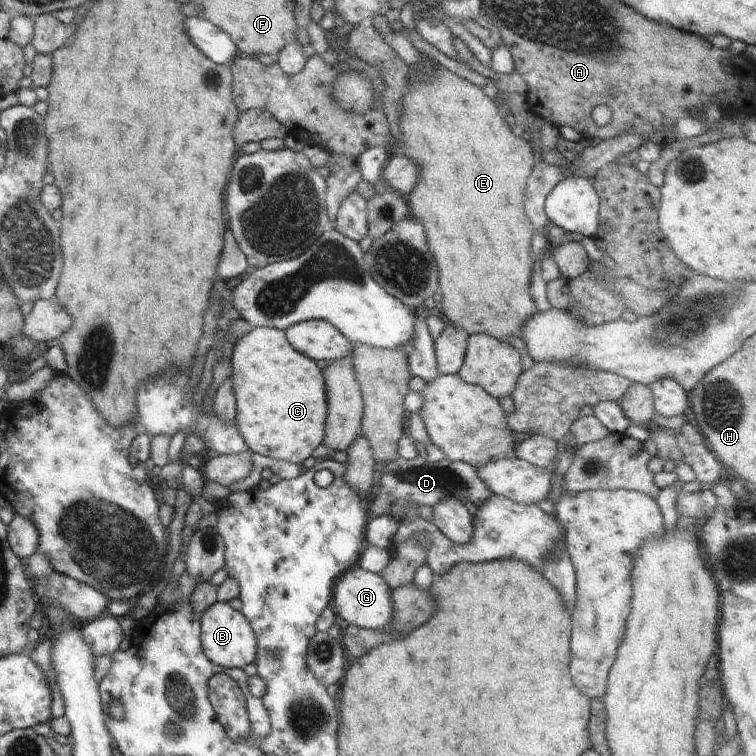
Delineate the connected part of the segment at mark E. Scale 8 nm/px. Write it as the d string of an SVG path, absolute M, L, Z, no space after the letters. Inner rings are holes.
M415 51L416 54L418 54L419 59L417 60L416 64L414 64L412 70L409 72L409 75L407 76L407 85L405 88L405 95L403 98L403 111L401 114L400 119L400 128L402 131L401 136L401 150L400 148L397 149L399 153L402 155L406 155L408 158L411 158L419 168L419 177L416 181L416 184L413 186L412 192L406 196L407 204L409 205L410 210L410 216L414 217L416 220L420 221L424 226L425 229L428 232L428 236L426 236L426 240L428 240L428 248L430 249L430 252L434 255L434 260L436 261L436 264L438 264L438 274L440 274L440 288L438 290L442 290L442 296L443 300L441 302L443 313L446 315L446 318L450 320L450 322L453 322L454 325L457 327L463 328L469 335L474 333L484 333L490 336L493 336L494 338L497 338L498 340L501 340L504 343L508 343L507 340L505 341L504 338L506 336L510 335L517 335L521 337L521 328L522 324L524 324L524 321L527 321L526 318L530 318L534 312L536 312L536 306L534 306L534 302L532 302L532 298L530 298L530 290L528 290L528 282L530 282L530 276L532 276L532 266L533 266L533 260L530 257L530 245L532 242L532 225L529 221L529 218L526 216L525 213L525 192L527 187L527 178L529 177L529 174L532 172L535 160L537 157L539 157L536 153L532 151L532 147L530 147L531 143L527 137L522 133L517 133L516 131L513 131L512 128L510 128L510 124L506 122L505 117L503 116L502 112L499 111L499 108L497 107L497 104L492 100L491 98L488 98L486 96L486 93L483 91L482 86L474 85L473 83L470 83L466 78L462 77L461 75L458 75L449 69L446 69L446 67L442 65L435 64L428 64L426 65L426 61L428 59L426 54L421 54L419 51Z

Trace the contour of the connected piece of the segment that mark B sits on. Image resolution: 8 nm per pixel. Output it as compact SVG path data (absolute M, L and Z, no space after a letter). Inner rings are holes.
M220 601L201 614L201 645L210 661L231 669L243 669L254 662L258 648L256 635L245 616L229 603Z

